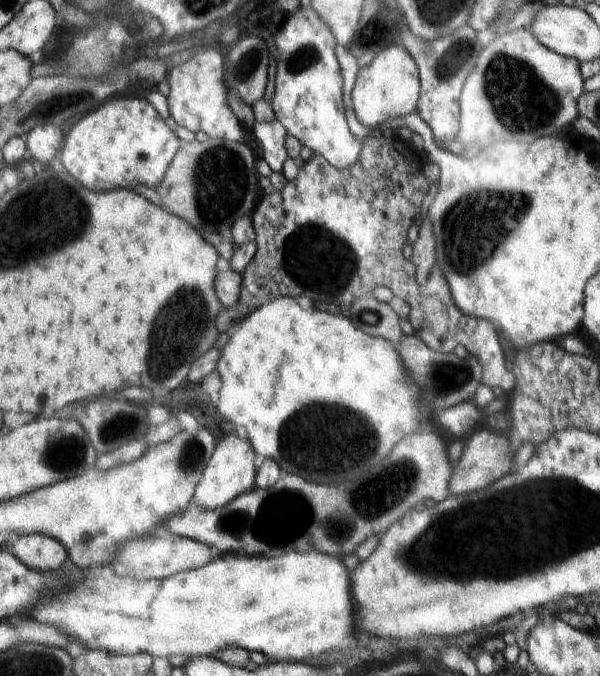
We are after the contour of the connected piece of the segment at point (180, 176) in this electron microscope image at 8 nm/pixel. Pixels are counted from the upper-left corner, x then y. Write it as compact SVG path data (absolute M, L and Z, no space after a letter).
M194 139L192 142L180 140L180 148L174 155L164 180L160 182L157 188L160 196L160 204L186 220L194 230L197 230L202 236L206 232L218 232L226 239L232 239L231 228L234 222L240 217L247 216L254 206L256 190L258 190L258 178L256 178L256 156L252 153L247 144L239 142L226 141L222 139L207 139L202 142Z

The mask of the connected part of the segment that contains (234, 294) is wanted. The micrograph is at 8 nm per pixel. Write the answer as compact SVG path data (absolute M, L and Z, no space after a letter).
M218 258L216 270L218 270L218 276L214 282L214 292L218 296L218 302L222 304L222 307L236 308L242 288L241 274L234 272L230 261L224 260L224 258Z

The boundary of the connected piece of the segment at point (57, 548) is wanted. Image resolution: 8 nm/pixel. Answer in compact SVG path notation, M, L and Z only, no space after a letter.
M44 534L19 536L9 549L26 568L38 572L56 572L68 560L66 548Z

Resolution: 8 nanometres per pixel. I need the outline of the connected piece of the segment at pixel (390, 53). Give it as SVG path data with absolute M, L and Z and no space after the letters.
M400 45L384 48L368 65L360 68L351 92L352 108L356 118L362 126L368 126L373 131L388 118L400 118L417 112L418 98L420 80L416 62Z

